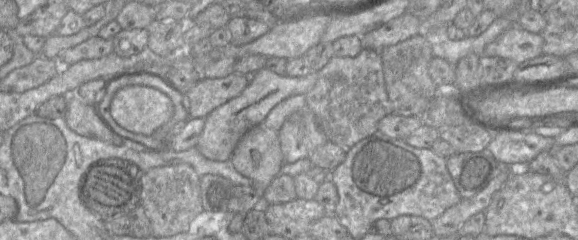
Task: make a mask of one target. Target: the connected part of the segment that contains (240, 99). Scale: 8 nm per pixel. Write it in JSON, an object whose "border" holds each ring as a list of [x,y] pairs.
{"border":[[[264,67],[250,77],[248,86],[243,92],[215,108],[206,118],[203,131],[196,148],[206,158],[214,161],[227,161],[241,138],[253,127],[262,123],[268,113],[284,99],[298,94],[307,94],[315,85],[317,72],[306,76],[281,76]]]}

